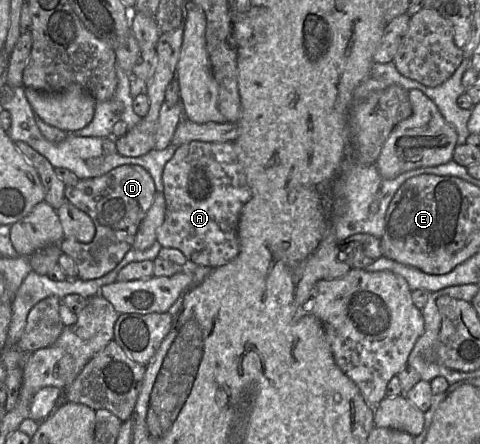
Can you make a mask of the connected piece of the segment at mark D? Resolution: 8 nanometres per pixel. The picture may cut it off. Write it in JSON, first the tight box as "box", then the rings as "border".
{"box":[59,164,155,279],"border":[[[135,164],[120,165],[99,177],[80,179],[77,184],[66,186],[66,199],[85,212],[96,229],[94,238],[88,243],[71,238],[63,238],[59,243],[62,252],[75,261],[79,279],[97,279],[116,267],[132,248],[139,225],[153,202],[155,192],[155,183],[149,172]]]}

